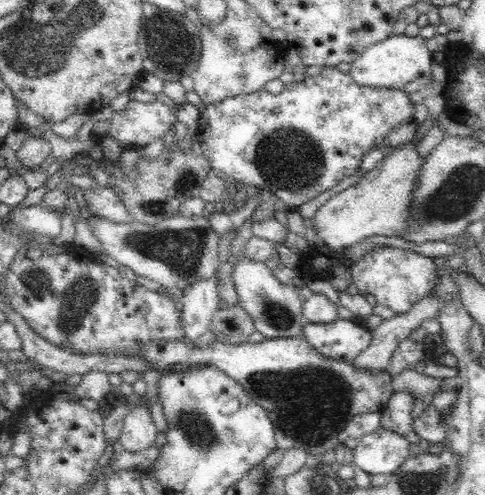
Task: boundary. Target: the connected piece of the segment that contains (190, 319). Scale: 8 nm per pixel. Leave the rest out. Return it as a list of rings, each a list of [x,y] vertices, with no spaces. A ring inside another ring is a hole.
[[[216,278],[198,280],[183,291],[181,326],[184,338],[194,342],[209,332],[211,318],[218,308]]]

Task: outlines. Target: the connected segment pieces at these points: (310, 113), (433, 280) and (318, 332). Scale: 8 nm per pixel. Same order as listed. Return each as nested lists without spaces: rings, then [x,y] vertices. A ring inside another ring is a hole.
[[[324,67],[320,73],[306,75],[302,82],[288,83],[277,95],[262,89],[209,104],[200,114],[196,138],[212,169],[221,170],[235,183],[269,191],[288,209],[296,209],[356,174],[368,152],[386,146],[393,129],[412,122],[414,106],[409,92],[361,85],[350,73]]]
[[[376,247],[350,265],[354,277],[352,283],[358,286],[360,292],[370,292],[375,296],[376,303],[383,304],[395,313],[406,312],[412,303],[426,296],[438,282],[432,257],[398,247]]]
[[[341,318],[329,323],[307,321],[302,337],[324,356],[348,363],[352,363],[373,340],[370,330]]]

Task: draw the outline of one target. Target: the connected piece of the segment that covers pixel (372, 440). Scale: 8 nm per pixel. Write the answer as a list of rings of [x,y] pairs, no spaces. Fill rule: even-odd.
[[[378,428],[357,439],[352,465],[370,476],[392,475],[409,457],[407,437]]]

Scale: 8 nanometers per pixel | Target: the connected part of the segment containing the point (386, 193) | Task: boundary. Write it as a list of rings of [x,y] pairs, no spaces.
[[[416,142],[398,145],[401,149],[390,152],[376,168],[368,171],[366,176],[339,194],[334,194],[315,211],[309,232],[315,229],[315,234],[327,248],[340,250],[348,248],[368,238],[381,234],[384,236],[400,236],[405,231],[407,204],[415,178],[421,167],[416,155]]]

